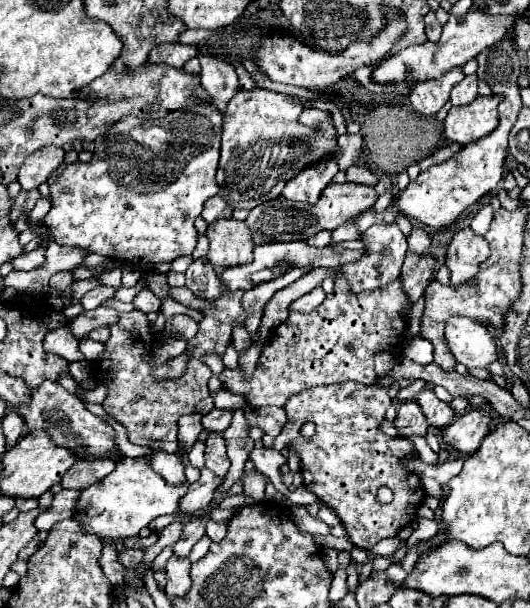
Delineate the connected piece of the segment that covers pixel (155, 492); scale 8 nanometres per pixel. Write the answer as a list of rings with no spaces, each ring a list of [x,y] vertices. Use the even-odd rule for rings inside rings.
[[[123,458],[117,468],[97,484],[81,490],[75,506],[79,526],[99,538],[129,538],[139,534],[151,520],[161,514],[177,514],[185,486],[169,486],[149,464],[147,458]]]

